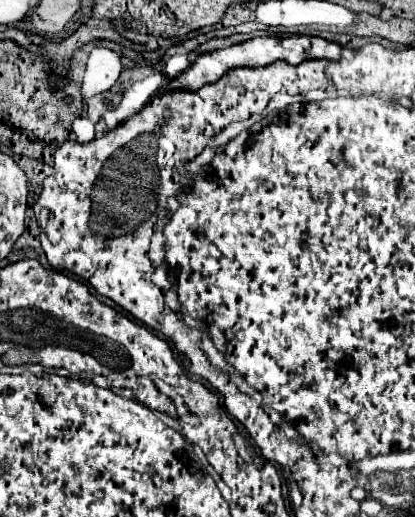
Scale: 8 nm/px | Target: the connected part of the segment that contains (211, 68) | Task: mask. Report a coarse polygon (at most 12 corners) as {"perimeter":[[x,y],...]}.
{"perimeter":[[255,37],[203,53],[167,89],[217,81],[233,67],[277,59],[341,59],[341,45],[321,37]]}

